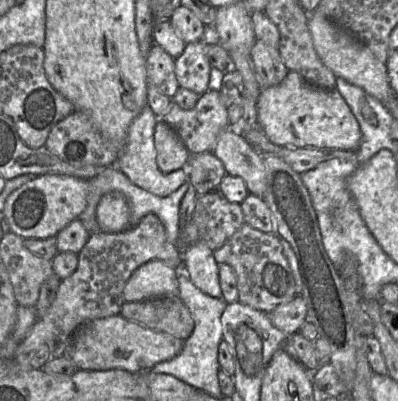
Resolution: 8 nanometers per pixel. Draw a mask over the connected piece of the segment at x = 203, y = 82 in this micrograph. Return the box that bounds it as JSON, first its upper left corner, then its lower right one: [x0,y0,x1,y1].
[175,40,211,95]

